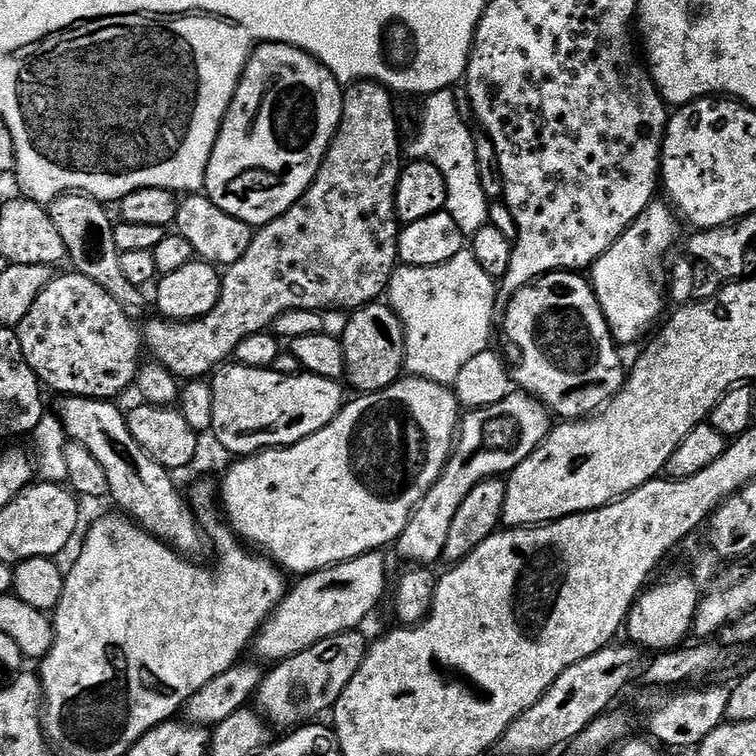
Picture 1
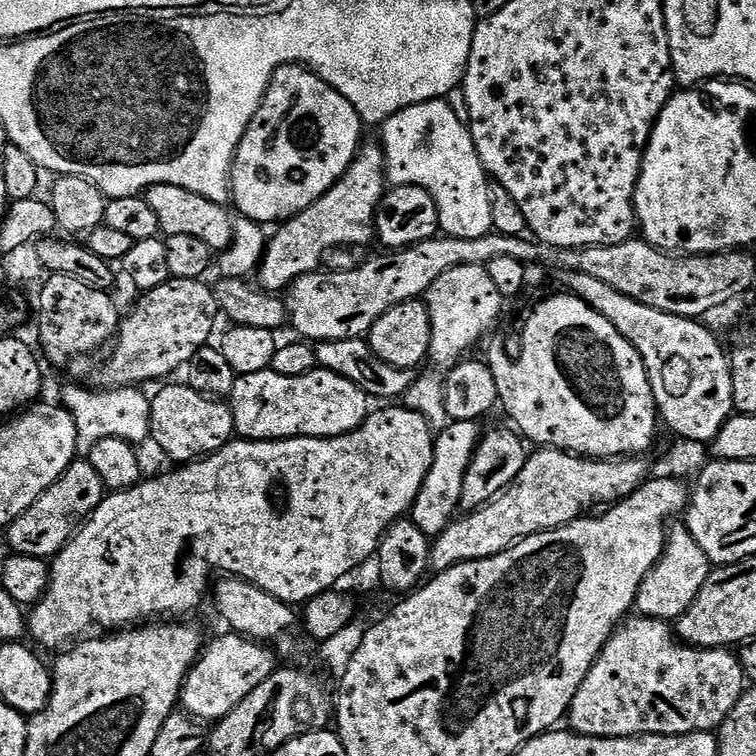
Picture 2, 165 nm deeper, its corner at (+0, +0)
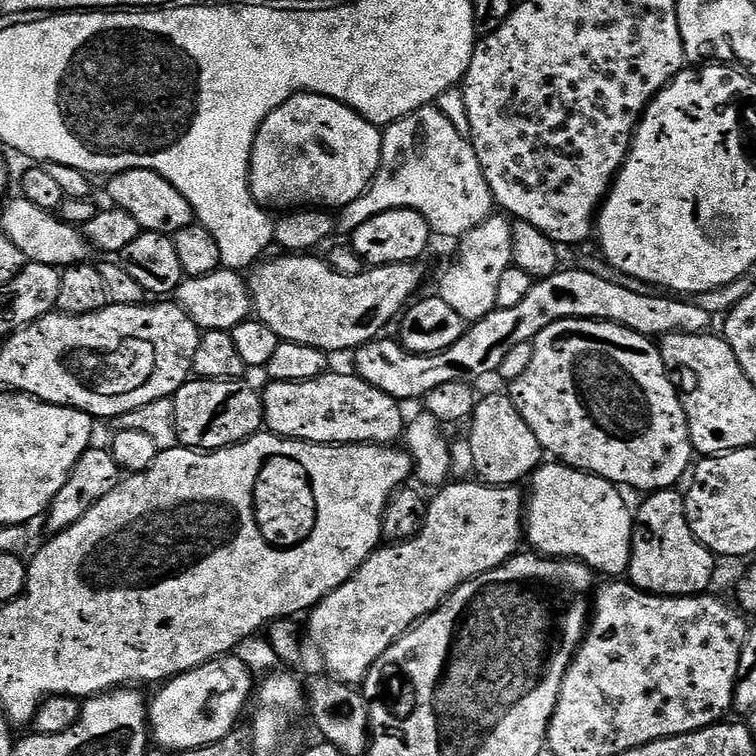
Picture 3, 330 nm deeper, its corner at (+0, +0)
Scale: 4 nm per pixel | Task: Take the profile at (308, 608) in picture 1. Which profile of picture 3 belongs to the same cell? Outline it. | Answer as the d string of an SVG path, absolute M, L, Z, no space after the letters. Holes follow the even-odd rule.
M236 654L218 656L194 670L173 676L148 704L151 739L160 748L186 754L195 748L226 738L237 727L236 719L244 712L254 692L252 672Z

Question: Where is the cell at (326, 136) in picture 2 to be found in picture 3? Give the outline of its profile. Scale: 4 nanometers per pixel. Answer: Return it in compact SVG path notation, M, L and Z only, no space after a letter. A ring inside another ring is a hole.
M299 92L297 96L291 96L282 106L278 106L273 112L264 119L258 134L254 138L252 147L252 165L248 171L248 185L252 191L252 196L256 203L265 210L272 208L282 208L280 210L299 210L299 209L323 209L339 210L346 207L350 202L354 202L372 185L372 179L376 177L377 170L380 169L380 159L382 158L382 142L384 133L377 125L372 124L366 118L362 118L350 106L338 102L329 96L319 96L313 92Z

